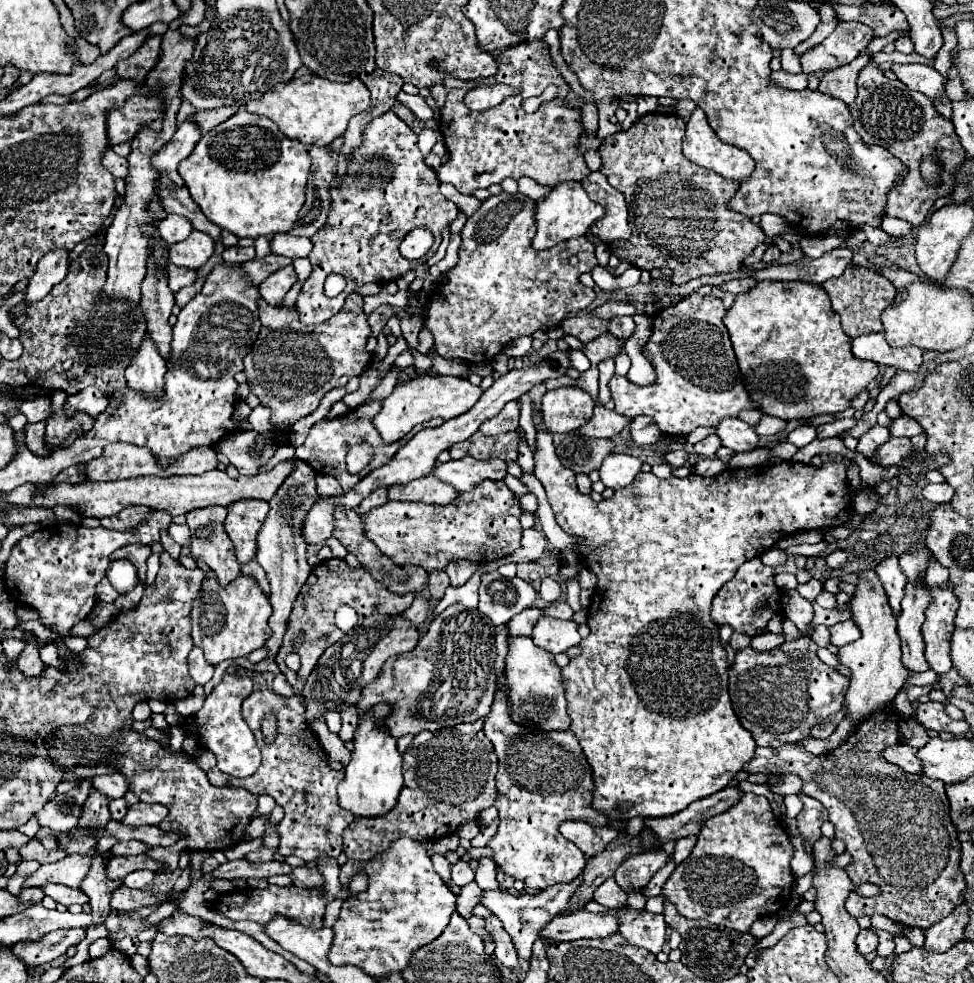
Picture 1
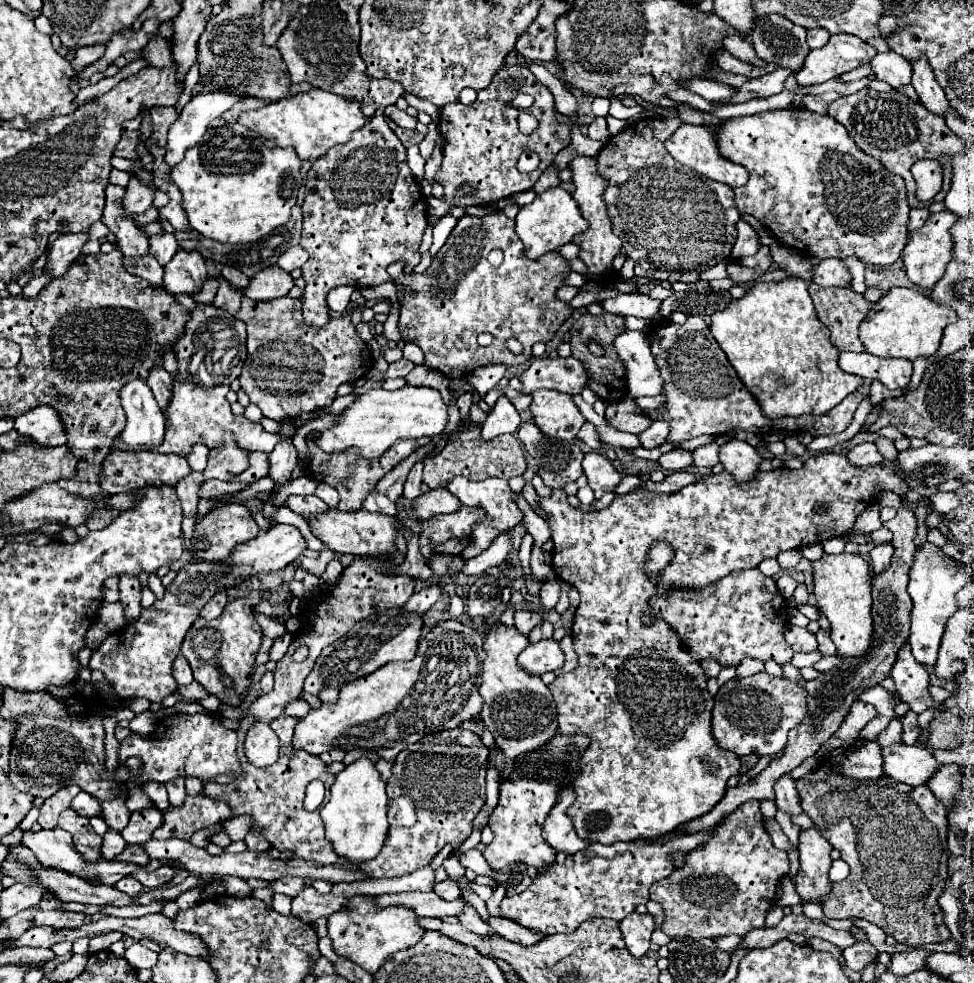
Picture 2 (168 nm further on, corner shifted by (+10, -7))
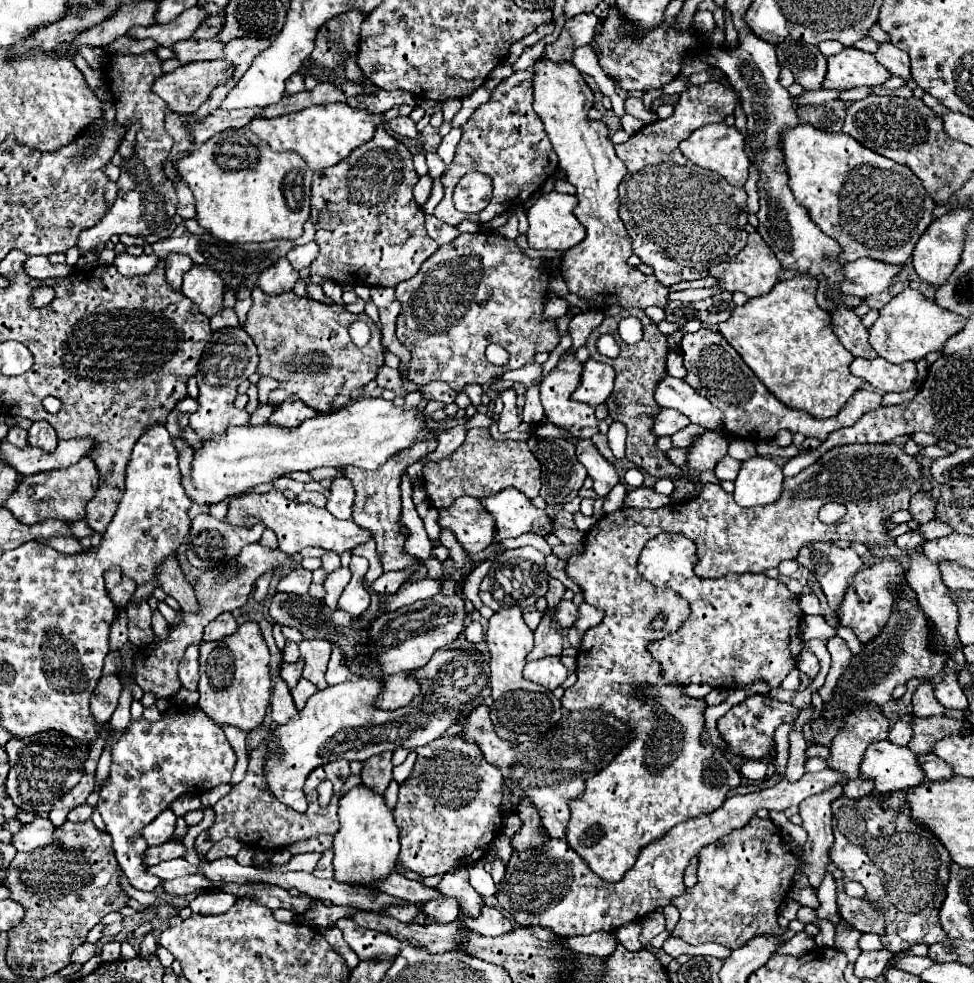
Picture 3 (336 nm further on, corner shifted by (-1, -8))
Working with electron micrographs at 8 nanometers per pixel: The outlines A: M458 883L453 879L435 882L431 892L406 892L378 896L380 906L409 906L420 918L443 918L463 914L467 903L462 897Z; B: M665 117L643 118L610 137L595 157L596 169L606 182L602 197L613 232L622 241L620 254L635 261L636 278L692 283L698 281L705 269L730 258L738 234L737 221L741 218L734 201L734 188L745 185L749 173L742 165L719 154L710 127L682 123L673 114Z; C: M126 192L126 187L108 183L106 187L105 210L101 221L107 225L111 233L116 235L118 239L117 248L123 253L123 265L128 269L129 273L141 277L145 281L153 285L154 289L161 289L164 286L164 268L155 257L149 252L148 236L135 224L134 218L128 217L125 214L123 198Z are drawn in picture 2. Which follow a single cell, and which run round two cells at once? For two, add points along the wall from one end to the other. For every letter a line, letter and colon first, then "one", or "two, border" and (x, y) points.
A: two, border (432, 890), (446, 900), (452, 900), (458, 896), (461, 897)
B: two, border (682, 123), (664, 141), (666, 150), (680, 164), (694, 172), (733, 188)
C: two, border (150, 254), (139, 256), (135, 260), (124, 258)

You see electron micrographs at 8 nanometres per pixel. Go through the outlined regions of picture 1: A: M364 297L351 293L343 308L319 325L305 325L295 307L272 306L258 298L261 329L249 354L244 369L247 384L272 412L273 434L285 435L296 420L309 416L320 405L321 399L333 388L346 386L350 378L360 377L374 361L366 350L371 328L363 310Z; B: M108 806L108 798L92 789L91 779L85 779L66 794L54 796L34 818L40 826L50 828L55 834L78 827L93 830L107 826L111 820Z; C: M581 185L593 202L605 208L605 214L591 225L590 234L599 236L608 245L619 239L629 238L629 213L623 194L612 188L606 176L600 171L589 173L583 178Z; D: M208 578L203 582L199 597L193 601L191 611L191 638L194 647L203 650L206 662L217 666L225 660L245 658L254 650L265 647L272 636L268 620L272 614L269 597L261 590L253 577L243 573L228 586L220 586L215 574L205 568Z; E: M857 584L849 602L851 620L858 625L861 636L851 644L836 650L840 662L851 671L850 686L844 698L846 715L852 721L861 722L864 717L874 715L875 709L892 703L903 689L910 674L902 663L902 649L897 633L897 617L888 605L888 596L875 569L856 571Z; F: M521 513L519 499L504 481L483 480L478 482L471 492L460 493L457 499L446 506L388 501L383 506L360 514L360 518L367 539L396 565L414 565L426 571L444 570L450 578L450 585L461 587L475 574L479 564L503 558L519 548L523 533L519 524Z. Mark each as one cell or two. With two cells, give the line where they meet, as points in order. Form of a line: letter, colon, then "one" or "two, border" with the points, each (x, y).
A: one
B: two, border (92, 789), (80, 809), (77, 821), (78, 826)
C: one
D: one
E: one
F: two, border (477, 565), (470, 560), (453, 560), (444, 569)

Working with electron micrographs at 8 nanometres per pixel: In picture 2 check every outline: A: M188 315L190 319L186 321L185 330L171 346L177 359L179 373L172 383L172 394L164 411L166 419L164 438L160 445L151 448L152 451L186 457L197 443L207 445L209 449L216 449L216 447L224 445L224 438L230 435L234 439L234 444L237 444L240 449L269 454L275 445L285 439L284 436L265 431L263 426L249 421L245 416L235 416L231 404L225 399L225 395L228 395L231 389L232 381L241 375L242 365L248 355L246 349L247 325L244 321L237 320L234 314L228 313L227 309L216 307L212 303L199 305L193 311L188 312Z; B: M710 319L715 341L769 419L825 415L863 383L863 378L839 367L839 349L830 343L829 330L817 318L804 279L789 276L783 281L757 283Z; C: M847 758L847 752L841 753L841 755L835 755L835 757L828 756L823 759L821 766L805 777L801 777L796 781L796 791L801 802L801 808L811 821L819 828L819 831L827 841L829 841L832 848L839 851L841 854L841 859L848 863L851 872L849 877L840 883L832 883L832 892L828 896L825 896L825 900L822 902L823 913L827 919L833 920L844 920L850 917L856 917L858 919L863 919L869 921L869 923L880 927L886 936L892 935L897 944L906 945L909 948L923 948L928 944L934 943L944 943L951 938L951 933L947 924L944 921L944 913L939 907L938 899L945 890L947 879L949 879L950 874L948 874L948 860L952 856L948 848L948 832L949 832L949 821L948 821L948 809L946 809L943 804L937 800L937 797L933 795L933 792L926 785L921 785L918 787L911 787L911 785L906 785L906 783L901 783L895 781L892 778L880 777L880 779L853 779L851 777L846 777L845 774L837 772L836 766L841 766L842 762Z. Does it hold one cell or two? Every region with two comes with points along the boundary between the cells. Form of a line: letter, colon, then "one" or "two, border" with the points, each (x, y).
A: one
B: one
C: one

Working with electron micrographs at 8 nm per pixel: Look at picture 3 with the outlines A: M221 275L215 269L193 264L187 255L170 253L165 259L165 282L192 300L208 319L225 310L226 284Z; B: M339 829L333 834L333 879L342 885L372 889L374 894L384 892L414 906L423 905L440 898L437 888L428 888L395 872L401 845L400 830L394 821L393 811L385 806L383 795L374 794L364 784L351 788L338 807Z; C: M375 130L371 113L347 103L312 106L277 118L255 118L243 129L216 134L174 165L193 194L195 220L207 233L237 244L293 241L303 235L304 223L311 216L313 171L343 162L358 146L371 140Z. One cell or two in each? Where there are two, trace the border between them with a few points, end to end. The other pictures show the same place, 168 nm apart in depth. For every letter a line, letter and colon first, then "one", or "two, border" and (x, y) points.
A: two, border (193, 264), (182, 277), (181, 290)
B: two, border (394, 871), (373, 885), (379, 891)
C: two, border (249, 125), (248, 128), (270, 148), (276, 151), (294, 150), (312, 171)

